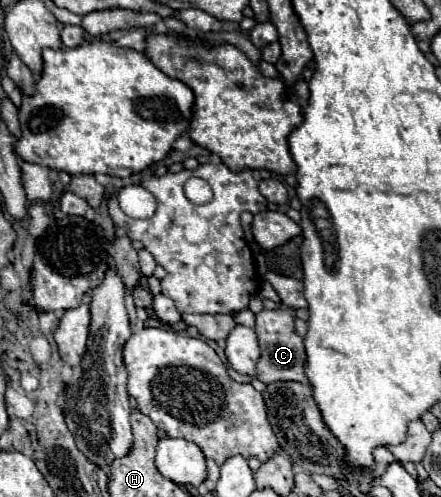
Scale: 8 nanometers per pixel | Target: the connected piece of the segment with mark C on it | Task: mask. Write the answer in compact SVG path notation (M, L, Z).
M263 309L261 313L255 315L255 333L259 339L261 347L261 357L257 361L257 373L255 377L263 383L273 383L273 381L301 381L309 385L309 379L305 375L305 365L307 365L307 355L305 355L305 345L303 337L297 335L293 327L293 315L287 309L275 309L267 311Z

